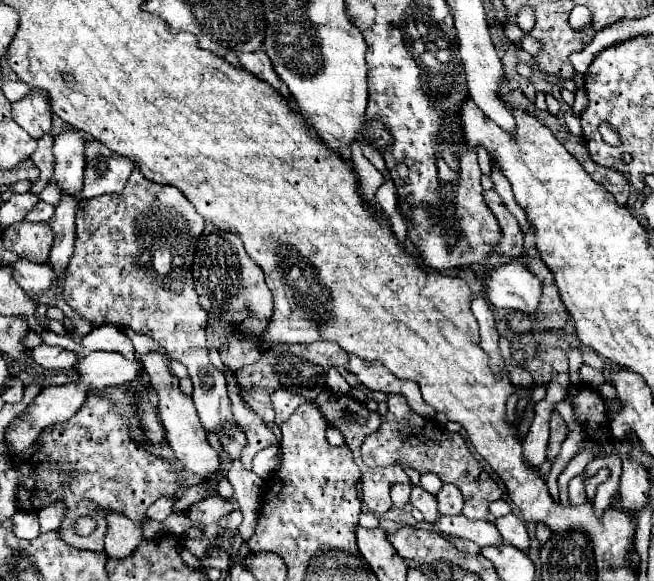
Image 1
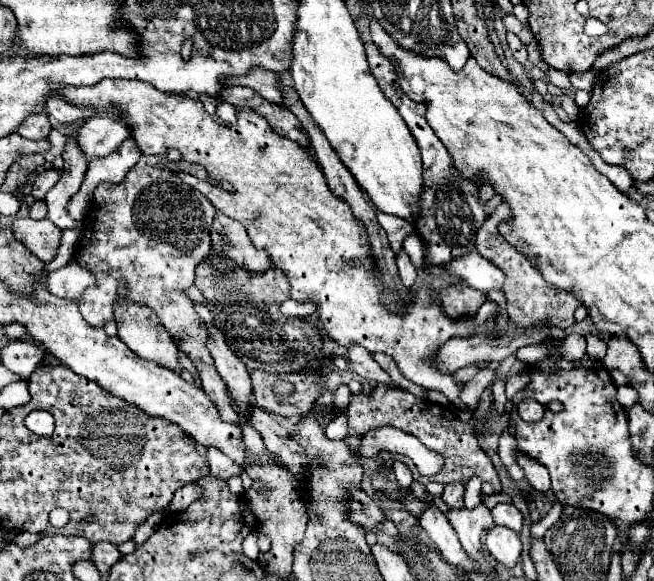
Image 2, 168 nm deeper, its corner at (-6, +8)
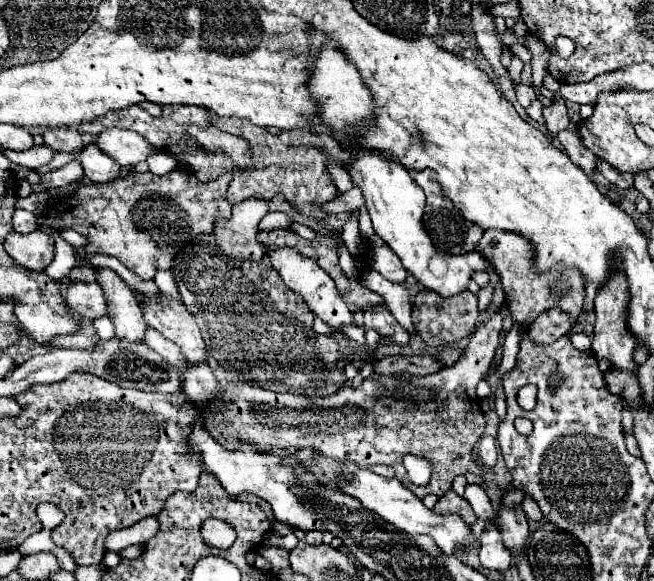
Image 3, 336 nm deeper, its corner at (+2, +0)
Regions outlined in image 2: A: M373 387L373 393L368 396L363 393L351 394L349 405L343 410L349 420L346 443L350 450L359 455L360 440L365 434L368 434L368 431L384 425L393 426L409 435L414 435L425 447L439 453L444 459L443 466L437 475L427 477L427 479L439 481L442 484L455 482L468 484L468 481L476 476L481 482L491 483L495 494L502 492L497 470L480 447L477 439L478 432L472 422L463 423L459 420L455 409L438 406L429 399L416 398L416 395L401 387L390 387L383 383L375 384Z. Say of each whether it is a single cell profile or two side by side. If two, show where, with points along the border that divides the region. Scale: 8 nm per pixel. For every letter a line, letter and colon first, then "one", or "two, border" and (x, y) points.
A: one

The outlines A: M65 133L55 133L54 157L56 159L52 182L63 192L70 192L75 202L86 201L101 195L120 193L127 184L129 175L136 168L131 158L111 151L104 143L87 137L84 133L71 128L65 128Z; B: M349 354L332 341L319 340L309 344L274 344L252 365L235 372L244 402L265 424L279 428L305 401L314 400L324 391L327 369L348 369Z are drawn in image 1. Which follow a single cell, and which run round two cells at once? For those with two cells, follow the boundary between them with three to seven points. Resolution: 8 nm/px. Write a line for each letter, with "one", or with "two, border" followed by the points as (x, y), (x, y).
A: two, border (89, 138), (84, 147), (85, 167), (82, 187), (73, 195)
B: two, border (305, 400), (291, 390), (283, 388), (273, 390), (269, 395), (273, 410), (272, 422)

